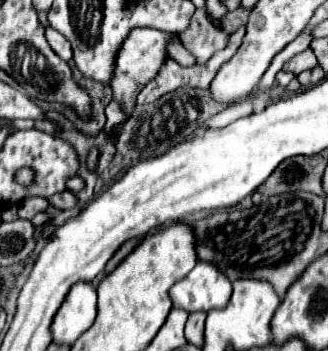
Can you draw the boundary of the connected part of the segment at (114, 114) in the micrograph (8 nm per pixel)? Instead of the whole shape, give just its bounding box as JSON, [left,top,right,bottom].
[104,100,126,135]

